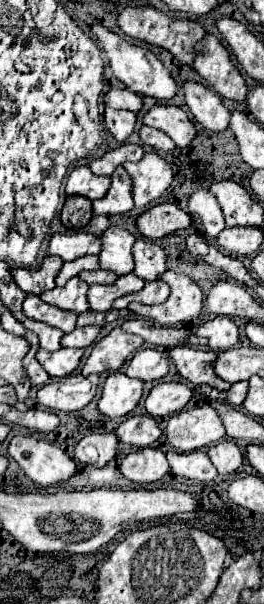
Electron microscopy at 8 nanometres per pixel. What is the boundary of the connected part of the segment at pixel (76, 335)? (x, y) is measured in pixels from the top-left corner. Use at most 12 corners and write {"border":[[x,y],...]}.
{"border":[[76,327],[62,337],[63,348],[86,348],[100,327]]}

